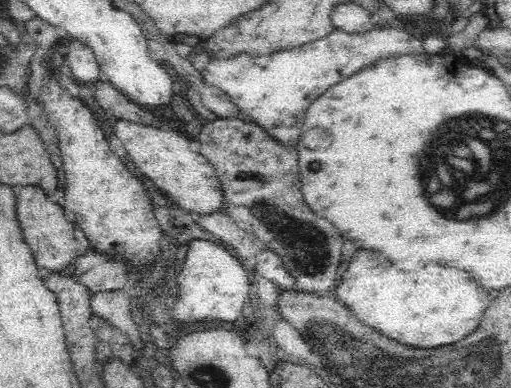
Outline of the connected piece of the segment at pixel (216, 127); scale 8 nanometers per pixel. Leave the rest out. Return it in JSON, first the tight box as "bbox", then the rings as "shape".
{"bbox":[197,118,343,294],"shape":[[[217,118],[211,122],[204,121],[204,126],[201,129],[198,140],[197,151],[209,160],[209,163],[215,168],[215,173],[220,177],[222,183],[222,193],[224,194],[225,209],[228,217],[231,218],[243,231],[251,233],[258,237],[263,243],[266,243],[270,249],[275,252],[281,259],[284,268],[289,272],[289,275],[296,281],[298,289],[301,292],[307,292],[308,294],[332,294],[332,290],[338,285],[337,279],[337,267],[339,267],[339,261],[342,259],[341,247],[343,247],[343,239],[341,239],[341,233],[329,223],[325,221],[325,218],[321,218],[315,214],[312,209],[307,205],[305,198],[303,197],[301,190],[301,176],[298,166],[298,151],[295,147],[290,148],[284,144],[277,144],[273,138],[270,138],[269,134],[259,124],[252,122],[244,122],[239,118]]]}

